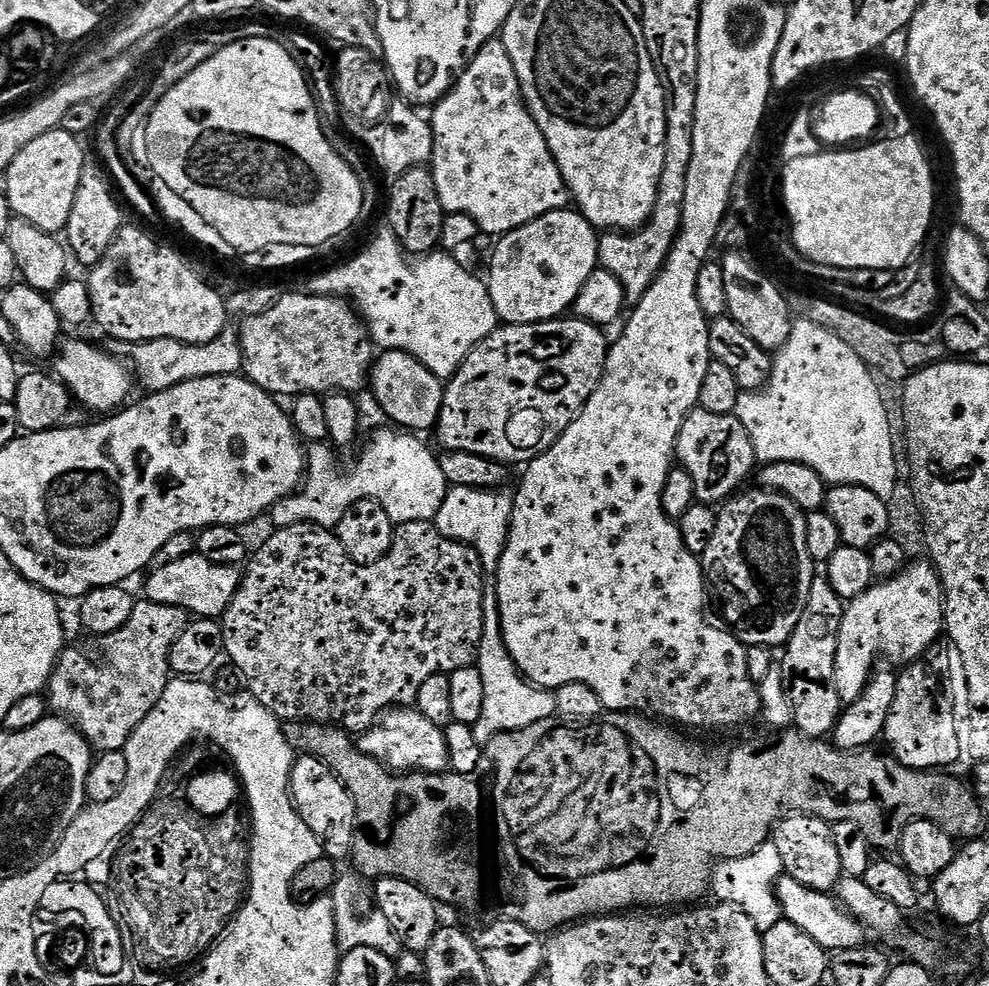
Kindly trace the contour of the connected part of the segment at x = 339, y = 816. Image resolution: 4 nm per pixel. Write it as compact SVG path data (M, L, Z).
M303 754L295 757L292 765L292 802L296 812L322 841L322 852L333 862L347 861L352 854L352 840L356 836L356 804L348 788L330 770L326 762Z

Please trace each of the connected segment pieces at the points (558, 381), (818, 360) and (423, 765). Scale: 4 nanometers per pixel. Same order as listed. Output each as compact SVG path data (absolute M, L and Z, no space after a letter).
M557 318L544 320L541 324L504 324L497 327L495 332L489 334L474 351L462 362L462 366L447 381L444 390L444 401L440 411L440 421L436 423L434 436L440 439L441 449L449 452L465 452L466 454L478 454L487 460L498 460L501 464L509 466L527 465L536 460L576 421L576 416L586 406L586 402L594 394L594 390L600 385L604 377L604 370L608 367L608 350L610 347L609 337L604 337L605 329L598 324L591 324L579 318Z
M803 318L797 319L792 325L790 338L783 348L775 353L772 362L772 374L768 377L767 384L759 392L741 391L738 398L738 406L734 414L738 418L738 422L742 422L742 426L746 426L746 434L750 434L750 442L754 442L754 454L757 461L761 465L777 464L778 462L805 464L810 466L810 470L814 470L824 479L825 485L849 484L850 486L862 486L866 490L878 494L878 498L888 501L891 495L894 494L897 481L894 446L891 445L890 425L887 422L886 409L882 406L879 384L874 380L872 374L873 370L862 362L862 358L858 358L858 354L854 354L854 350L850 350L850 346L846 346L846 342L842 342L842 338L830 334L830 330L826 330L814 322Z
M397 706L359 737L358 747L389 770L402 772L443 772L449 767L444 729L434 726L412 706Z

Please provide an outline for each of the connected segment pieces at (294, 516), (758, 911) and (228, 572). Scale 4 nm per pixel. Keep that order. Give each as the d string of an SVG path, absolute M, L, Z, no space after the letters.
M407 430L391 431L380 432L373 438L368 453L357 462L352 473L343 472L336 465L337 453L327 443L308 444L306 479L299 491L278 501L271 509L273 525L289 528L295 524L319 524L322 528L335 529L342 514L359 500L378 500L397 526L435 521L450 487L437 453L432 453L419 435Z
M769 842L749 856L737 860L719 861L711 873L710 888L714 896L716 892L715 899L719 903L735 904L756 923L757 930L763 934L782 918L780 903L776 897L776 882L783 875L785 871L782 866L782 854L778 854L778 846Z
M199 554L182 558L178 562L170 562L170 566L152 568L152 577L148 580L147 599L178 606L196 618L220 618L230 606L234 594L240 588L242 572L239 567L218 566Z

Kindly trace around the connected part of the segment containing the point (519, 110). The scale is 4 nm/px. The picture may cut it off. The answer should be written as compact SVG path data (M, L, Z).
M494 39L476 52L468 69L435 105L434 111L430 123L436 137L436 151L431 171L445 213L466 214L474 218L485 237L499 238L546 214L569 207L568 187L550 154L550 146L546 146L542 130L538 130L538 122L534 122L524 102L518 74L514 74L514 62L510 62L510 54L506 54L503 39Z

